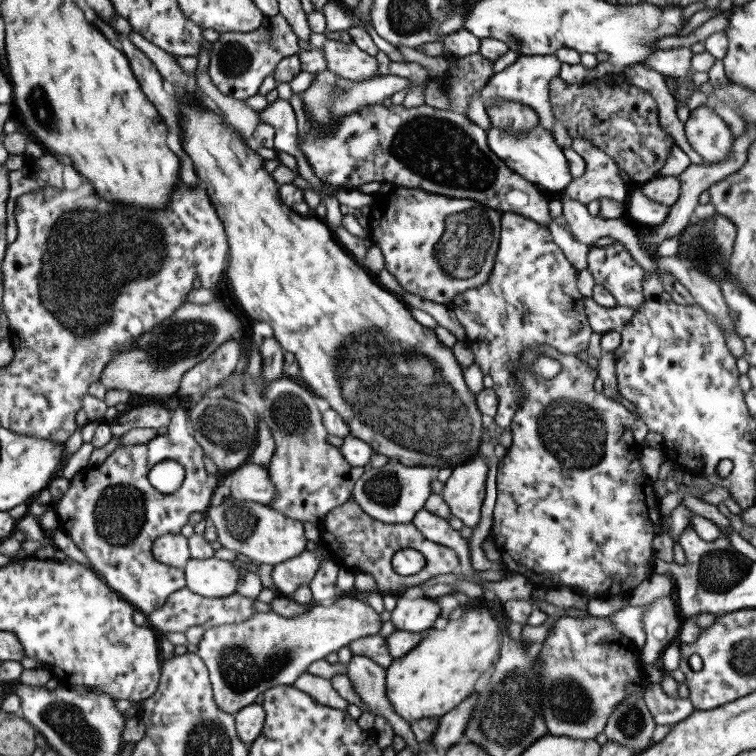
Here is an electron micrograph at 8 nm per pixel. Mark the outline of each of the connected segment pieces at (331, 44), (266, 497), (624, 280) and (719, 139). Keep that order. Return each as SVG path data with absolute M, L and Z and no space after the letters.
M326 40L321 51L325 57L325 68L345 80L365 80L377 76L377 61L357 45L344 44L342 40Z
M245 462L227 477L230 495L235 500L250 500L268 505L275 498L275 486L267 475L266 467Z
M614 241L606 246L591 246L587 251L587 270L593 277L594 284L603 286L609 294L615 299L616 306L633 307L637 310L643 303L641 282L645 276L646 264L640 263L633 258L629 251L623 246L623 243Z
M705 104L689 112L684 135L689 146L701 156L704 167L725 160L734 138L725 122Z

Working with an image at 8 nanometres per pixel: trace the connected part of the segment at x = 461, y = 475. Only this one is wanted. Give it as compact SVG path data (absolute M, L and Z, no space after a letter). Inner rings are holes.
M477 454L469 462L452 468L439 494L449 513L467 528L474 529L480 520L486 474L487 465Z

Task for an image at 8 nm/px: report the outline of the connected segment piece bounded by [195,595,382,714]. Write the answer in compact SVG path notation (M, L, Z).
M341 595L329 606L316 604L309 611L293 617L283 617L271 611L255 611L243 622L206 628L196 644L195 654L206 666L215 705L225 713L235 714L241 707L253 703L259 692L281 684L291 686L299 674L306 672L311 662L325 659L327 654L338 651L355 639L379 634L381 624L379 614L367 602Z

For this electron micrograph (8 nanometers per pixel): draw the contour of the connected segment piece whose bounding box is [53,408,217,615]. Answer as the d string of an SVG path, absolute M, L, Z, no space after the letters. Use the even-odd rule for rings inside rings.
M173 410L167 433L156 435L146 444L120 446L101 464L75 473L68 490L53 506L58 527L91 564L92 571L144 615L165 603L165 599L185 586L184 572L152 557L151 545L157 536L179 533L189 514L204 514L217 478L203 467L202 449L189 431L188 417L183 410ZM175 460L184 470L183 481L171 494L161 494L147 480L147 474L157 462Z

